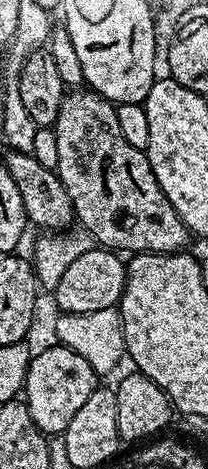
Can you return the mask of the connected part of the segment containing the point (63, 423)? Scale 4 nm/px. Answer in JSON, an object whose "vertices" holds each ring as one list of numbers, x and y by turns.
{"vertices":[[58,344,47,352,33,356,27,368,27,380,23,391,23,401,31,412,31,420,46,436,64,435,67,424,71,424,75,412,87,401,87,396,95,392,99,385,99,376,79,356,79,352,71,352,71,348]]}

